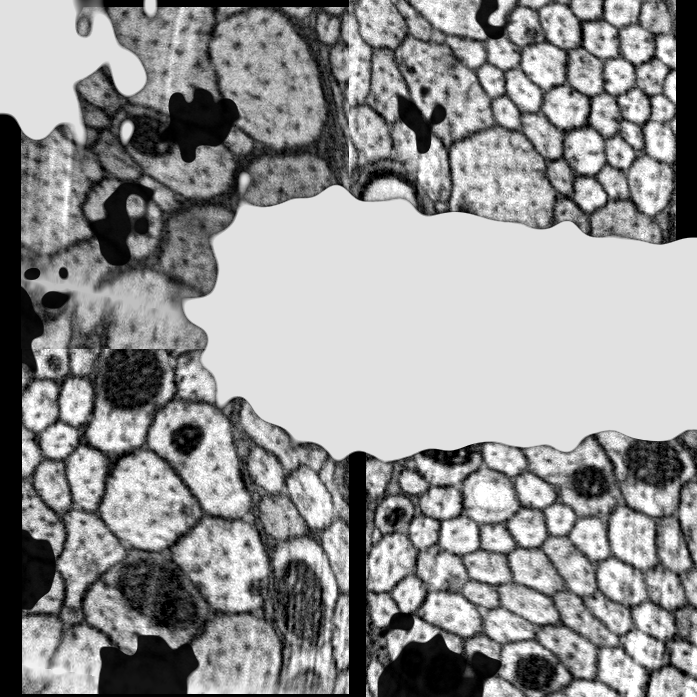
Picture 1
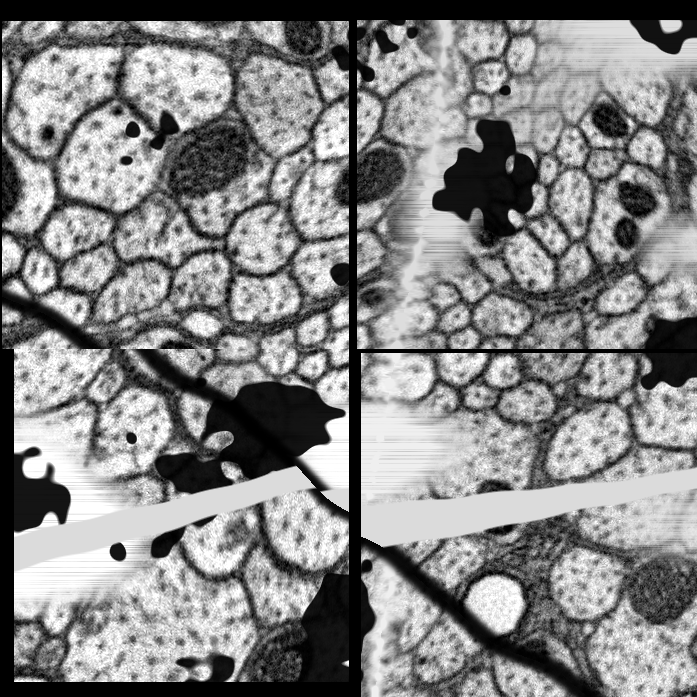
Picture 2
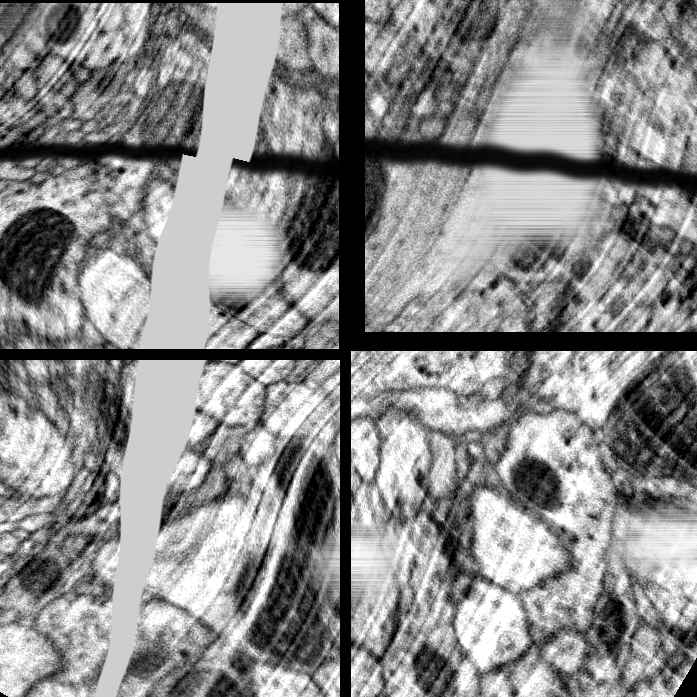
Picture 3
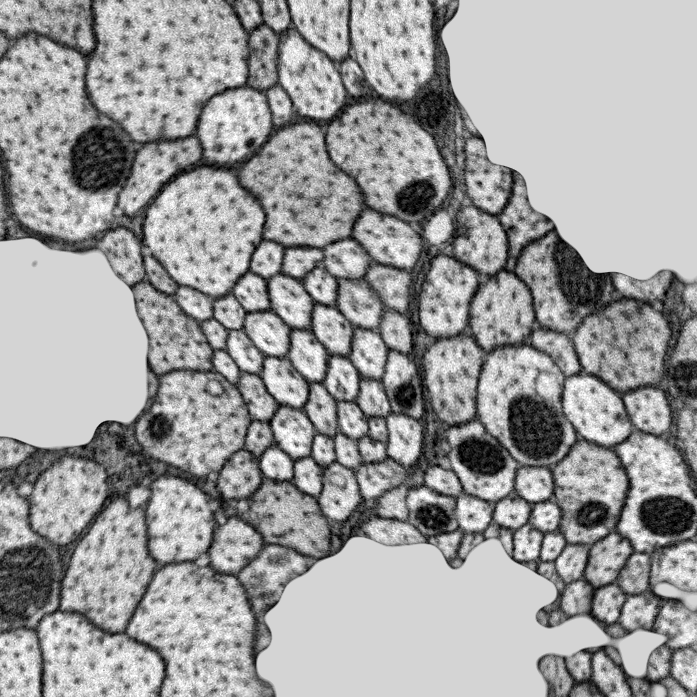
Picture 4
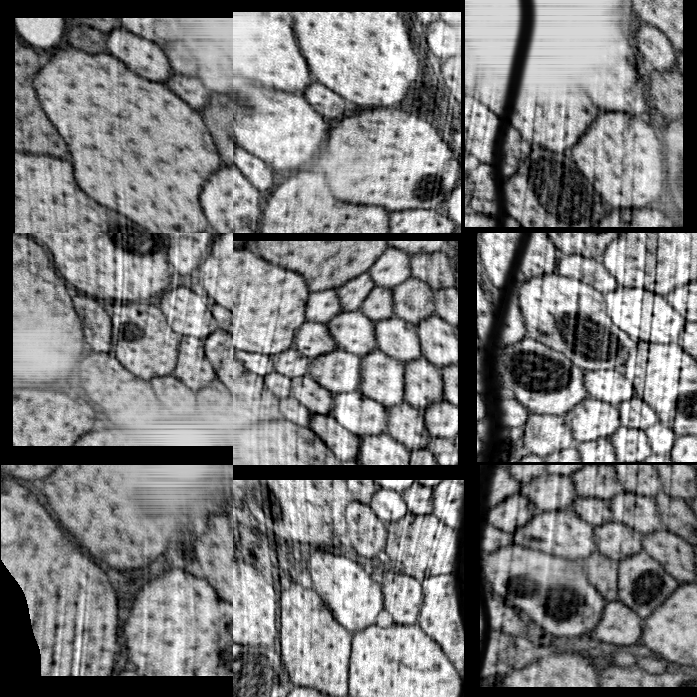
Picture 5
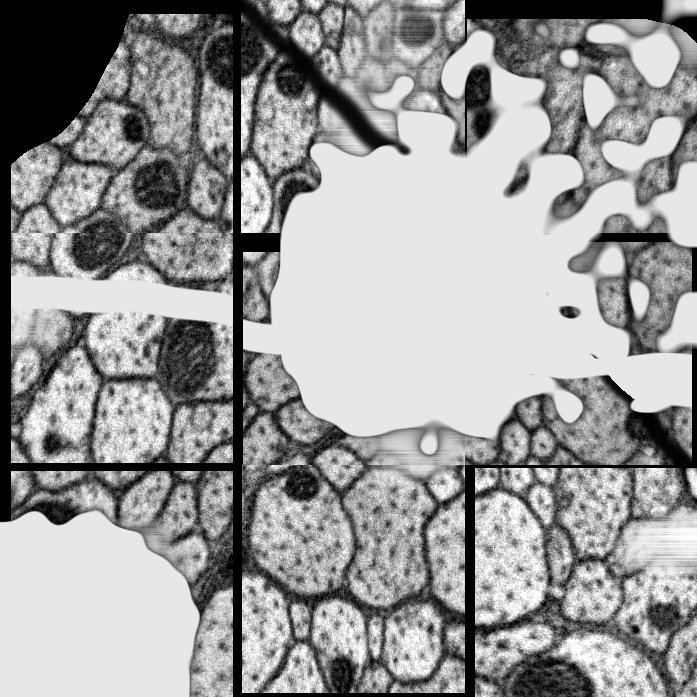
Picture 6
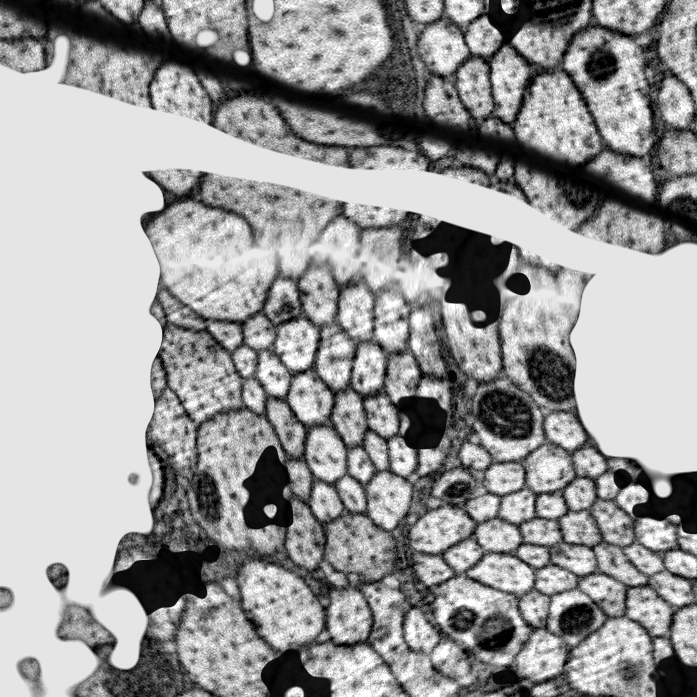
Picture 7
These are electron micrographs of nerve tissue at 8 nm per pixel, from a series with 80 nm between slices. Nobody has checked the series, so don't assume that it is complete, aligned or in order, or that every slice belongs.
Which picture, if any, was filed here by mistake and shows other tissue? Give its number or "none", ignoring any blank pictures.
3

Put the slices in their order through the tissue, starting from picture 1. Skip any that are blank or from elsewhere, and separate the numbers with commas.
1, 7, 6, 5, 2, 4

